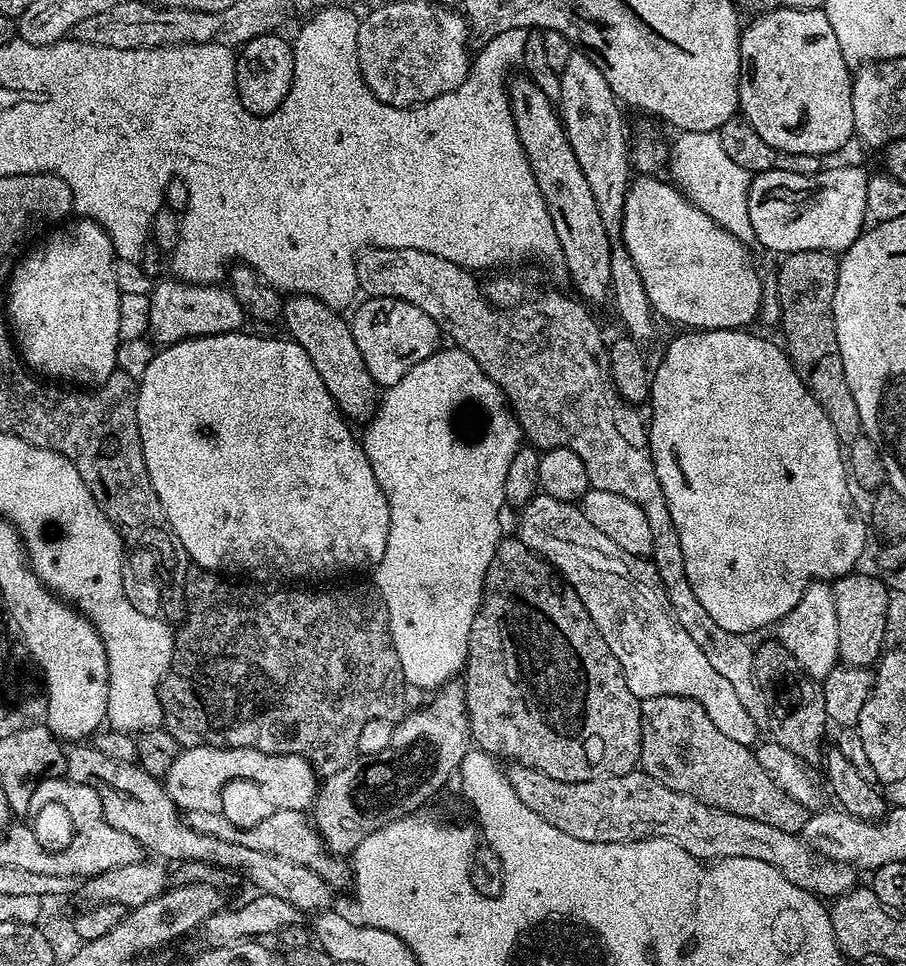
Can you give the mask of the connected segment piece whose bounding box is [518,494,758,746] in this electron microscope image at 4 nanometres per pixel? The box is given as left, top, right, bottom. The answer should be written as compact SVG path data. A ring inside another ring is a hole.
M537 494L532 497L529 504L524 505L519 516L519 540L537 556L543 556L571 585L578 598L582 599L590 618L606 638L608 647L620 660L624 668L624 677L633 694L641 698L685 696L698 702L698 706L702 706L702 710L710 714L710 722L714 722L714 726L718 726L722 734L734 738L734 742L742 742L749 746L757 743L758 725L754 722L754 718L746 714L738 693L730 690L730 682L726 682L726 678L722 678L722 674L718 674L718 670L710 666L706 654L698 650L698 642L694 642L694 638L683 629L658 578L657 568L649 559L627 554L626 550L618 550L618 546L614 546L614 542L610 542L610 538L606 538L602 530L597 530L591 522L586 522L586 514L581 512L575 503L567 504L558 498Z

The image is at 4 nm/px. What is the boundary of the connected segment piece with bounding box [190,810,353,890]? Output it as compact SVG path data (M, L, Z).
M278 810L269 817L260 816L253 828L239 828L223 811L218 813L191 813L190 823L196 832L206 834L210 838L222 838L226 842L234 842L238 846L246 846L249 850L262 850L262 854L274 854L278 858L286 858L298 866L306 866L314 870L334 890L340 890L353 883L352 870L347 859L328 851L324 840L316 831L313 821L304 812L298 810Z

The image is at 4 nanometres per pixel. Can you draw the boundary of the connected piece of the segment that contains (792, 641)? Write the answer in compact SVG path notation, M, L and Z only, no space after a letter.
M817 582L798 598L798 606L778 622L778 639L806 675L822 682L840 660L838 650L838 614L834 610L834 594L827 583Z

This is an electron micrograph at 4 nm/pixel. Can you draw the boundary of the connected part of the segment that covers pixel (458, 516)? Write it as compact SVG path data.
M455 346L441 347L430 358L418 362L418 366L410 366L394 386L383 389L376 405L376 412L367 421L368 428L362 432L364 453L374 470L374 478L378 486L382 486L382 494L386 494L386 502L390 506L390 530L386 538L386 550L382 554L380 563L374 569L376 588L379 599L388 610L388 628L392 632L392 645L398 654L398 662L402 662L402 674L405 681L414 686L427 690L437 690L451 681L463 669L468 655L468 639L476 612L480 608L480 600L484 596L484 579L488 573L490 562L496 553L496 545L502 539L500 533L500 511L505 511L504 487L506 486L506 470L510 470L510 462L514 462L514 454L522 446L522 433L516 415L508 407L508 399L504 392L494 383L466 354Z

